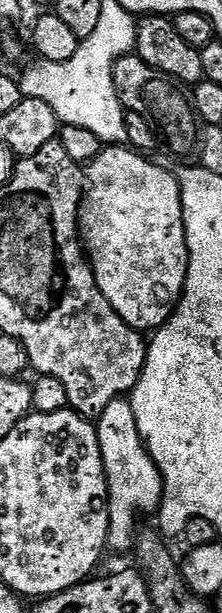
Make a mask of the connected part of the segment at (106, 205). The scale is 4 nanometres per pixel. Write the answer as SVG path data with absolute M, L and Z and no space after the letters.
M122 144L103 149L84 170L89 201L91 198L94 202L102 202L102 206L92 207L90 215L87 218L85 215L80 222L80 241L94 270L96 284L100 292L104 292L104 300L108 300L118 315L139 332L153 332L170 318L182 297L190 255L182 215L182 189L178 187L177 177L146 158L149 157Z

